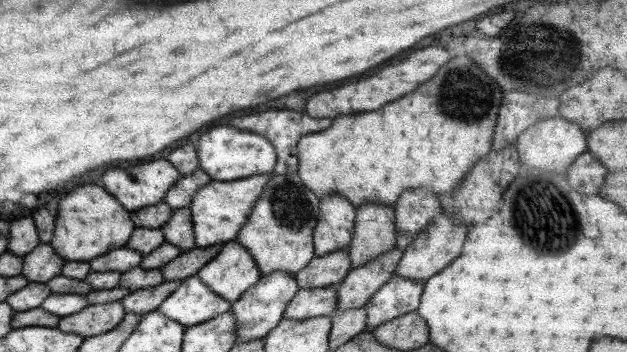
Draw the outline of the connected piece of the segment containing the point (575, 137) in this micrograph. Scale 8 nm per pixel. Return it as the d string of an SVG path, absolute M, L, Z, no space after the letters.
M555 113L554 116L542 119L538 123L531 124L526 130L520 131L516 137L515 147L518 153L518 161L523 168L535 170L550 170L564 173L568 166L578 155L587 150L586 137L580 127Z

